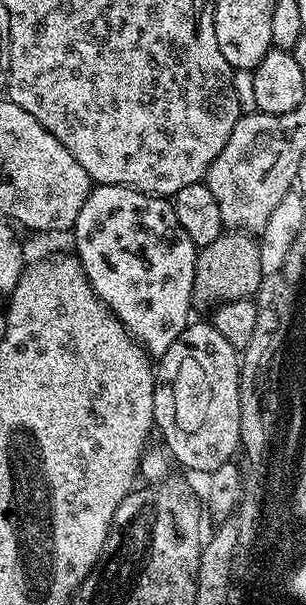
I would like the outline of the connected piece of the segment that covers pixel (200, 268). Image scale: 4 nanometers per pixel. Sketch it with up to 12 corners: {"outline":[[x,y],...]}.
{"outline":[[225,231],[198,251],[192,306],[249,299],[258,240]]}

